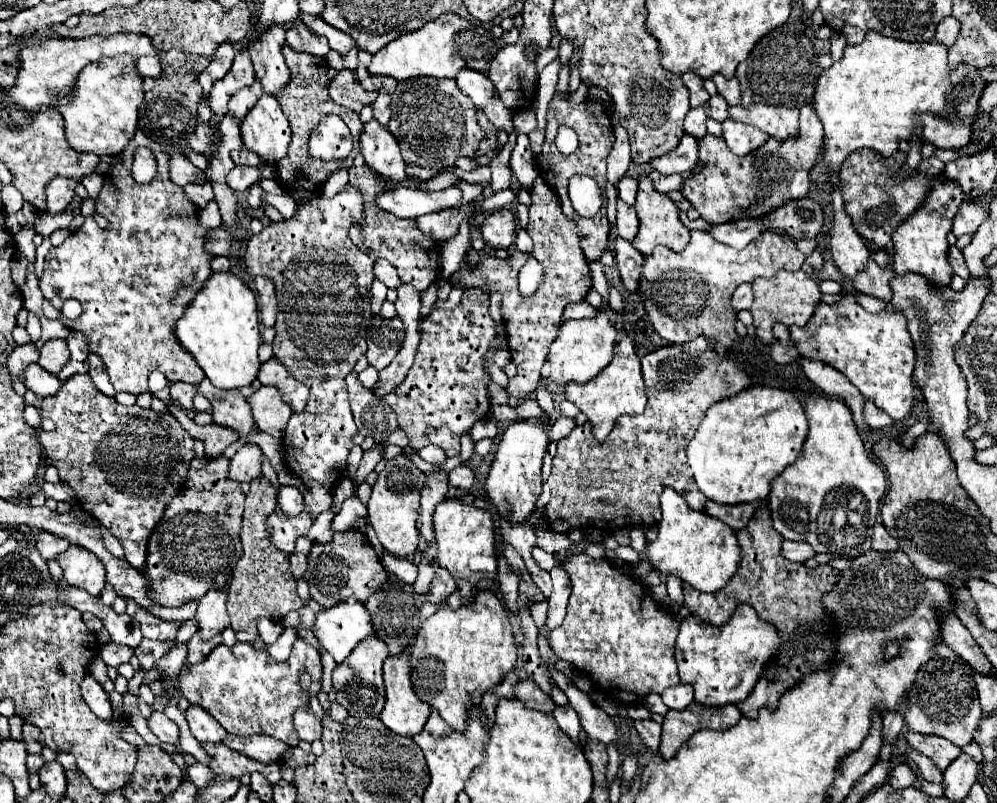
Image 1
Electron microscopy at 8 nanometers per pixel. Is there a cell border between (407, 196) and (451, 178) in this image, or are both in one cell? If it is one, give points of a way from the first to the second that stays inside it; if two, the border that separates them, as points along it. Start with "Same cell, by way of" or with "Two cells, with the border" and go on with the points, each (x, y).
Two cells, with the border (412, 184), (414, 188), (426, 192), (441, 191), (441, 189), (446, 189), (447, 187), (451, 187), (451, 185), (455, 185)

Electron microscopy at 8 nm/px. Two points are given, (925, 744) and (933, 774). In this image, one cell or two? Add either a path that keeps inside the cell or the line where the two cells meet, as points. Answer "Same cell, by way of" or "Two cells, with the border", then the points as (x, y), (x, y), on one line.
Two cells, with the border (908, 748), (913, 749), (913, 751), (918, 751), (921, 755), (925, 755), (925, 757), (932, 759), (932, 762), (935, 762), (935, 765), (943, 772)

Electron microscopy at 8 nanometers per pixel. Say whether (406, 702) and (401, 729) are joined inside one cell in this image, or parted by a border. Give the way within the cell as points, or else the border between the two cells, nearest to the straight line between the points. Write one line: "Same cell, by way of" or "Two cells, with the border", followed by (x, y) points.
Same cell, by way of (397, 711)

